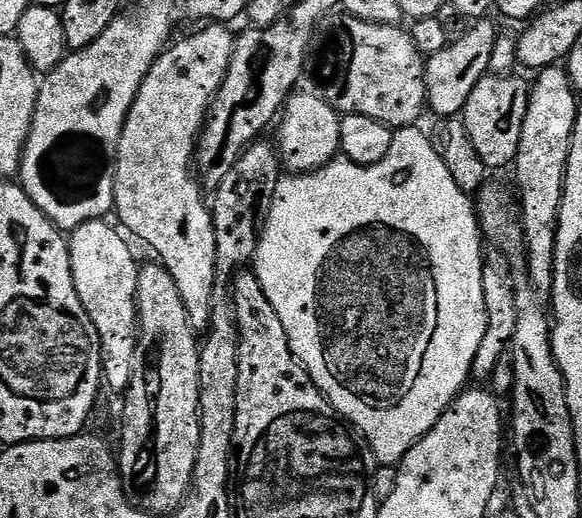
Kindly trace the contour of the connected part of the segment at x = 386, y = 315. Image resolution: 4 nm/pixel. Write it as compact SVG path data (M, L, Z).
M419 127L394 130L389 155L385 155L381 163L358 165L346 159L336 159L312 173L284 176L273 195L273 207L269 207L269 219L263 228L263 238L253 262L253 271L269 303L273 303L273 311L277 311L285 327L285 335L289 335L289 347L296 362L306 369L339 416L358 430L368 449L374 453L376 462L392 467L398 466L403 456L435 426L437 419L441 419L443 412L464 392L477 347L481 347L481 339L485 339L487 326L483 290L485 237L481 232L476 206L472 198L457 187L453 175L449 175L449 167L441 163L441 155L437 155L430 136L421 130Z

